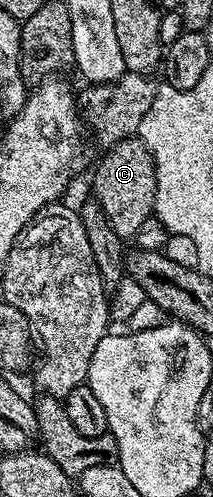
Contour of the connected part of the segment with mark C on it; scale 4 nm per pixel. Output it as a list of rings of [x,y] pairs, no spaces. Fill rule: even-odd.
[[[139,138],[118,142],[103,155],[92,176],[94,199],[106,214],[114,234],[122,238],[135,237],[143,223],[153,219],[156,207],[156,167],[152,156]]]

